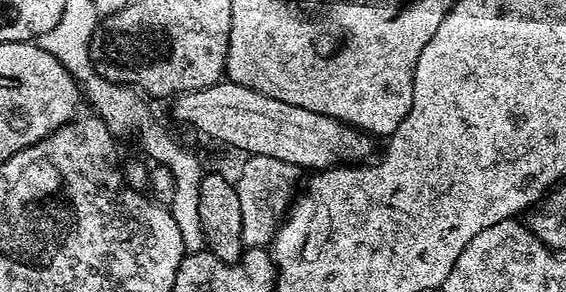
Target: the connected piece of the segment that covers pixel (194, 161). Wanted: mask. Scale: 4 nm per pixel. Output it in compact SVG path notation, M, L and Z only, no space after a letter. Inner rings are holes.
M151 105L140 110L140 118L132 118L132 122L144 122L144 127L138 135L140 146L156 162L161 162L172 173L172 202L170 209L174 216L174 224L182 232L184 249L189 254L205 249L202 236L202 219L198 216L198 188L206 173L205 167L200 167L200 158L192 150L187 150L176 138L171 138L162 127L156 123L154 110Z

